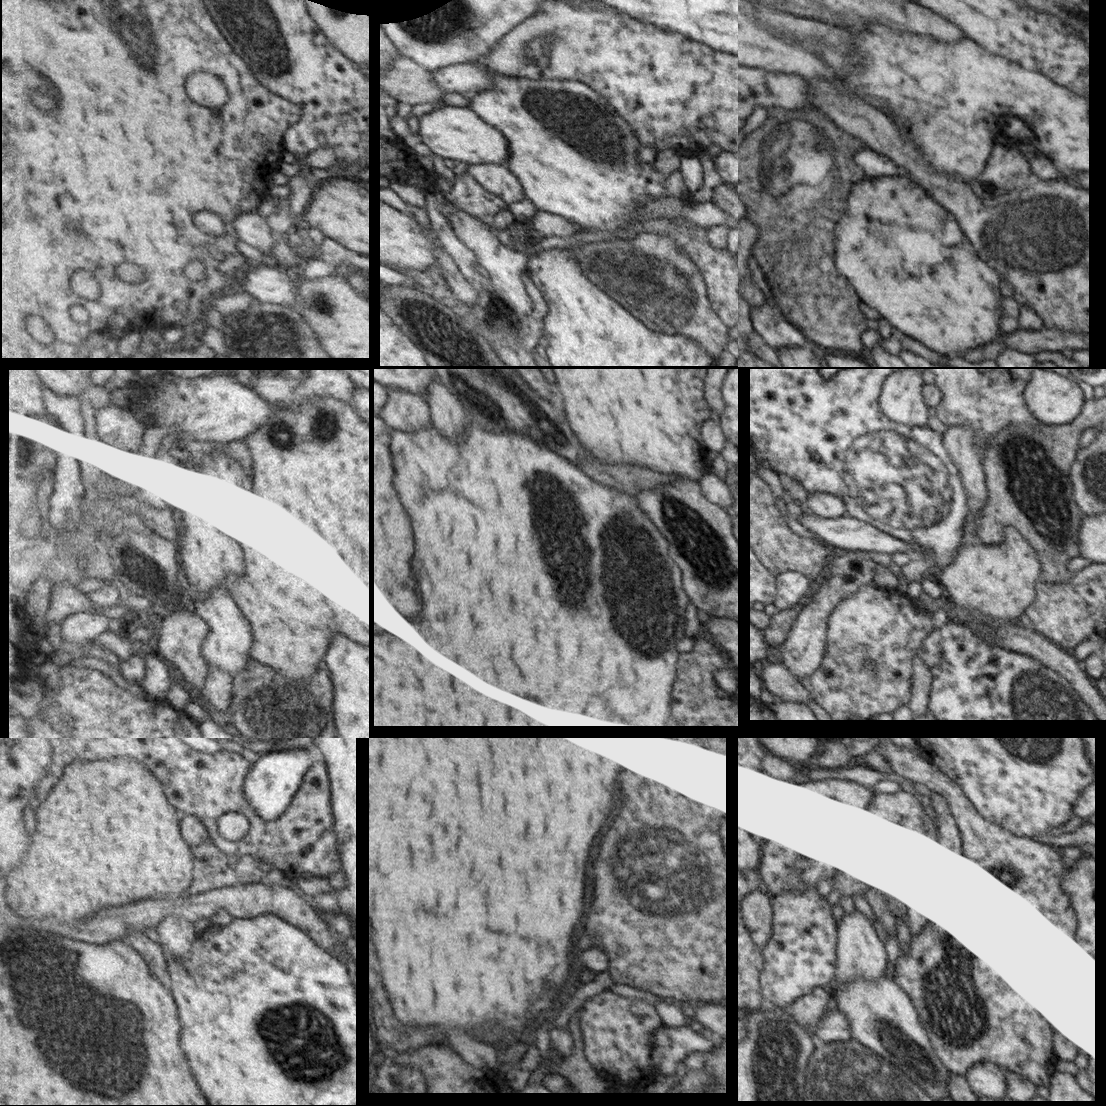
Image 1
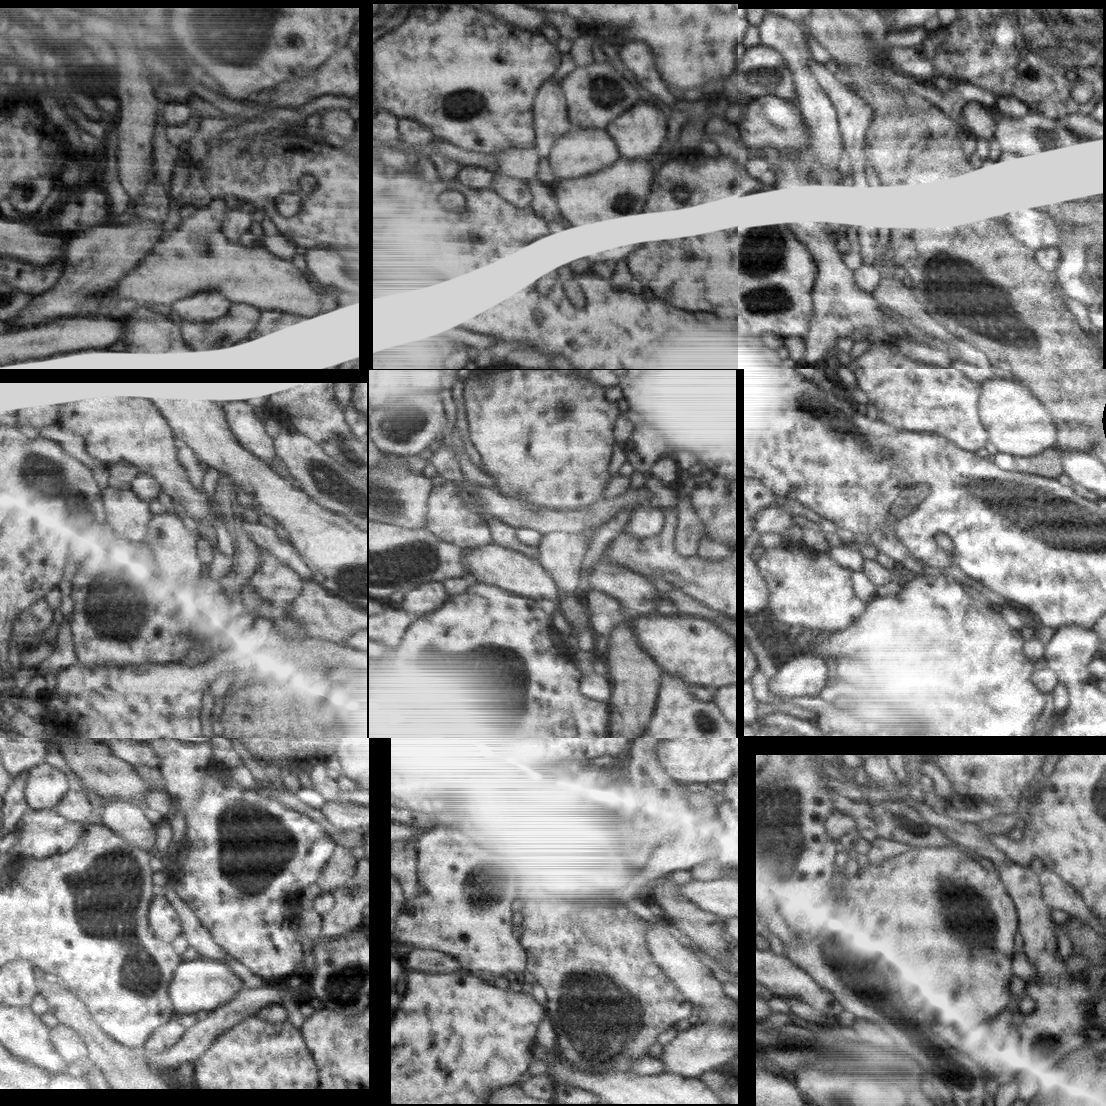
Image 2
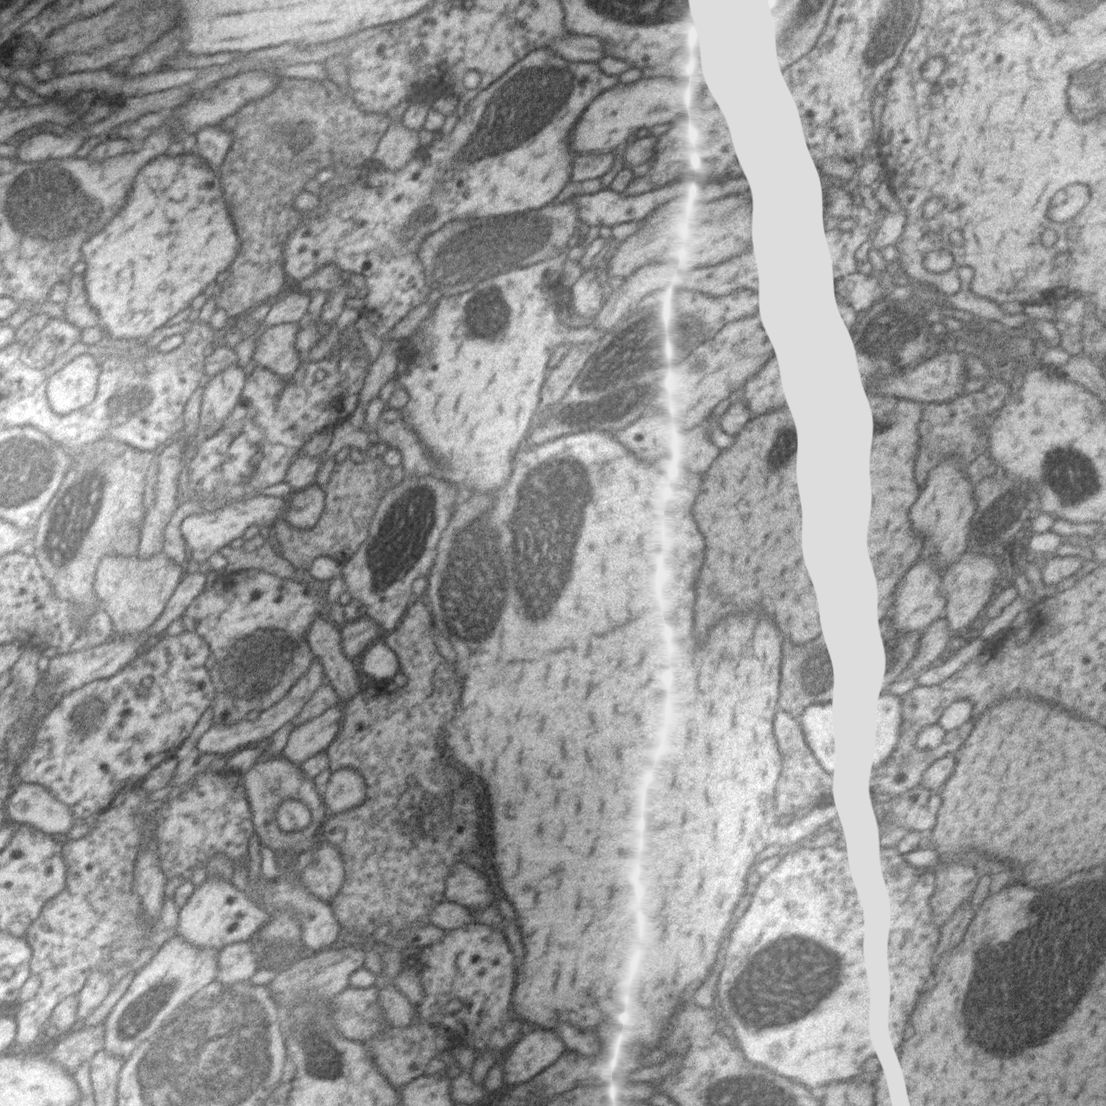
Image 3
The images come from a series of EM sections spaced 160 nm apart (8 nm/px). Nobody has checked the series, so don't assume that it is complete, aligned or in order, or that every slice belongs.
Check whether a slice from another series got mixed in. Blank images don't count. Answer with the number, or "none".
2

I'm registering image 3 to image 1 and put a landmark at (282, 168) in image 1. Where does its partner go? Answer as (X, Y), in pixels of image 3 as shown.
(873, 153)

